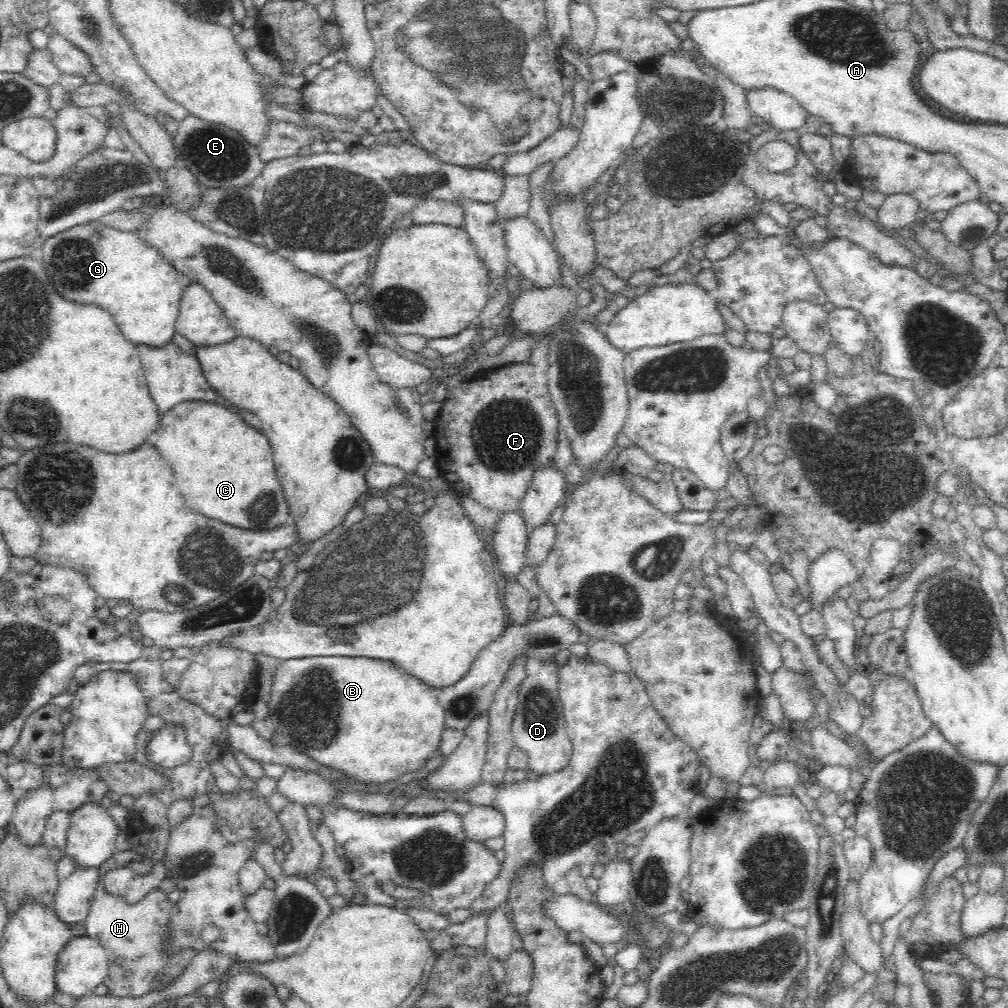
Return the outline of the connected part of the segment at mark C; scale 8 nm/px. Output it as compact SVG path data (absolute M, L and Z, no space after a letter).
M181 402L163 414L148 444L172 464L178 486L192 510L254 533L291 524L288 503L276 478L270 442L258 428L248 426L217 402Z

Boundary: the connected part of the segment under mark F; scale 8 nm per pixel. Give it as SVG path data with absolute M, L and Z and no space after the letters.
M546 334L536 336L536 346L526 364L478 370L449 389L439 416L434 420L434 456L437 468L450 488L467 495L490 510L500 513L509 507L520 507L532 470L554 456L557 450L558 420L547 385L549 340Z

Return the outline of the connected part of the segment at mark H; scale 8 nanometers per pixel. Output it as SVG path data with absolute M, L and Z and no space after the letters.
M128 849L125 852L116 851L115 854L102 864L99 870L99 884L95 892L95 899L86 918L86 935L97 938L103 943L108 953L109 971L104 982L107 992L114 996L139 997L152 991L164 990L170 986L190 964L197 953L197 949L187 948L175 957L164 959L158 955L158 942L165 930L165 923L169 918L172 902L167 898L163 889L155 888L136 904L128 904L122 897L108 893L104 889L104 876L112 869L129 867L136 874L146 876L151 865L140 854Z

